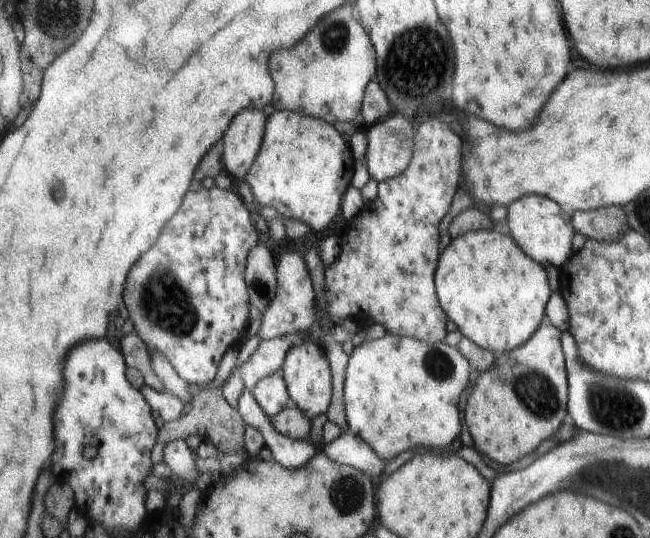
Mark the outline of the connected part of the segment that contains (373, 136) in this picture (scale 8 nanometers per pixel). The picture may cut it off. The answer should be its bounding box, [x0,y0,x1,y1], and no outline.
[366,116,417,183]

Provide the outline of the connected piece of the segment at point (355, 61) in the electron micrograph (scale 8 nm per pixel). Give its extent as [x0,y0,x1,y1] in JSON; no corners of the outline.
[270,6,379,123]

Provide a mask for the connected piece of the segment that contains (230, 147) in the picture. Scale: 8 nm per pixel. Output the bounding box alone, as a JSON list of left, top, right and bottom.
[221,110,268,179]

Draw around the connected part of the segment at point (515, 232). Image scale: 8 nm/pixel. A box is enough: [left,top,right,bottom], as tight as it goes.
[506,196,575,270]

